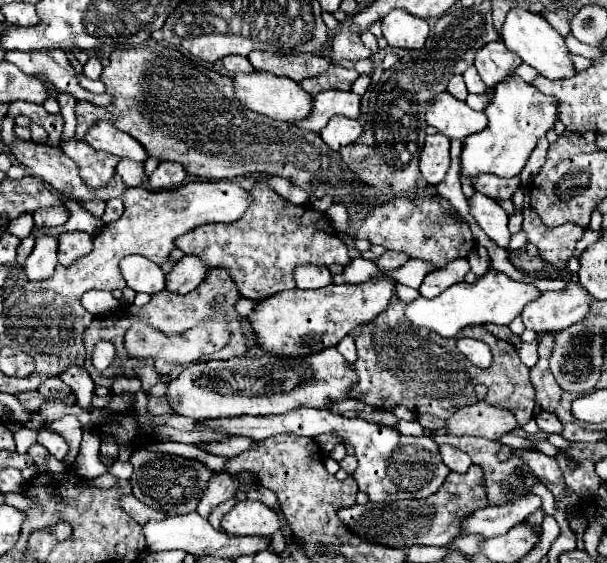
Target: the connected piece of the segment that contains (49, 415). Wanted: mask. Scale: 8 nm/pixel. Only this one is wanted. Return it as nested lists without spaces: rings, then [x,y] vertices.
[[[51,400],[42,405],[38,413],[42,414],[44,420],[53,423],[62,419],[65,415],[75,415],[83,426],[92,424],[93,415],[80,408],[77,404],[67,405],[60,401]]]

